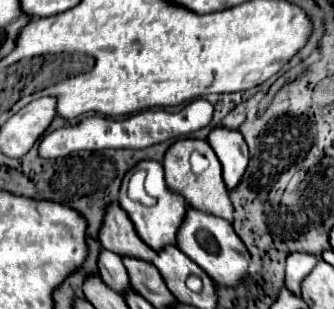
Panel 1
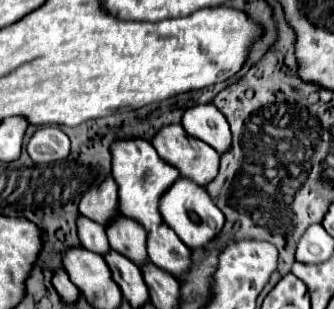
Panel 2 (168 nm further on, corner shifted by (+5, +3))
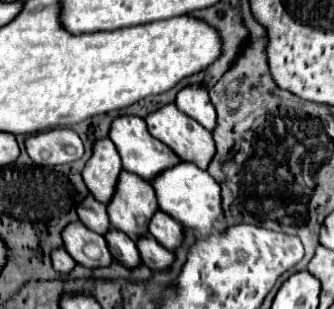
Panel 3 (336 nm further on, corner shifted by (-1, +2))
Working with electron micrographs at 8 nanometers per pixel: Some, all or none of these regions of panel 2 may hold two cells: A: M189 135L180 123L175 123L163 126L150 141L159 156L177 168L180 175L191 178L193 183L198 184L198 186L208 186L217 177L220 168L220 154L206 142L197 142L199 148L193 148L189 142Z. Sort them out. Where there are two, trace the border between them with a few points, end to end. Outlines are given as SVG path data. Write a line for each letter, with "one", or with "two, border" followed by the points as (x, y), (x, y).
A: one

